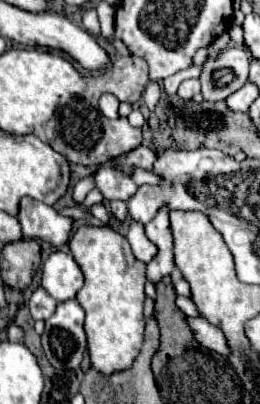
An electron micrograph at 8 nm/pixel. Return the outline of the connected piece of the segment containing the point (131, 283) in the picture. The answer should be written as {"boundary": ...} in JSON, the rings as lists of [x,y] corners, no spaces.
{"boundary":[[[81,226],[73,238],[69,240],[71,254],[75,262],[81,266],[85,274],[85,286],[77,292],[77,302],[85,310],[85,332],[87,332],[87,344],[89,344],[89,356],[93,362],[93,368],[111,374],[119,372],[131,366],[135,356],[139,354],[139,348],[143,344],[143,330],[145,330],[145,316],[143,316],[143,302],[145,302],[145,262],[139,262],[127,238],[119,234],[117,230],[109,226]]]}

